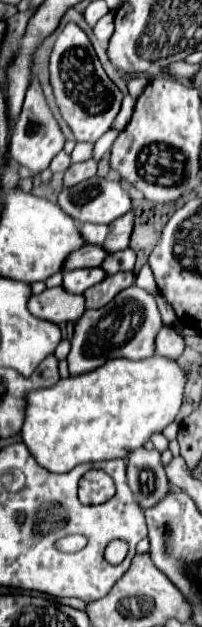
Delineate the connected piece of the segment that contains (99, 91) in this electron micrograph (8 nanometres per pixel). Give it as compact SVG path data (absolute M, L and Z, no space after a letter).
M68 23L56 37L56 45L50 55L50 81L62 117L74 131L76 141L98 141L116 119L124 95L104 73L86 33L74 23Z

